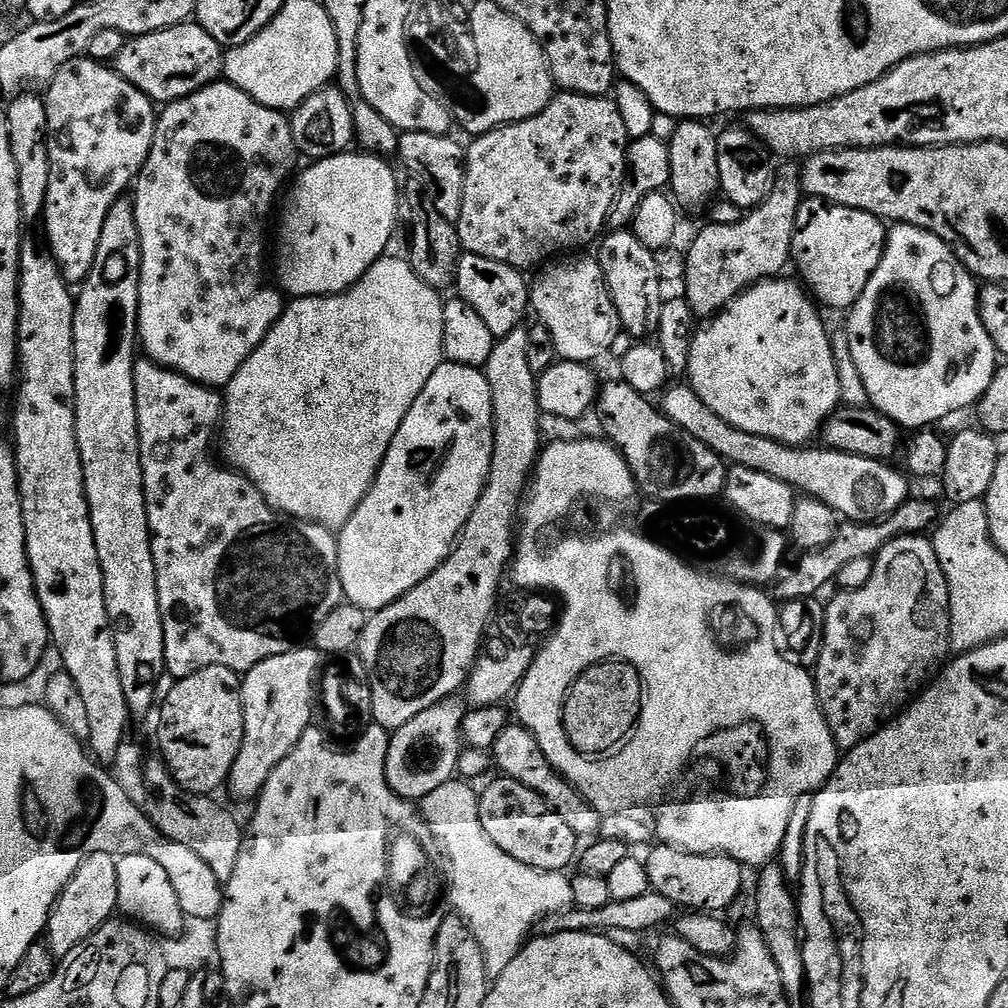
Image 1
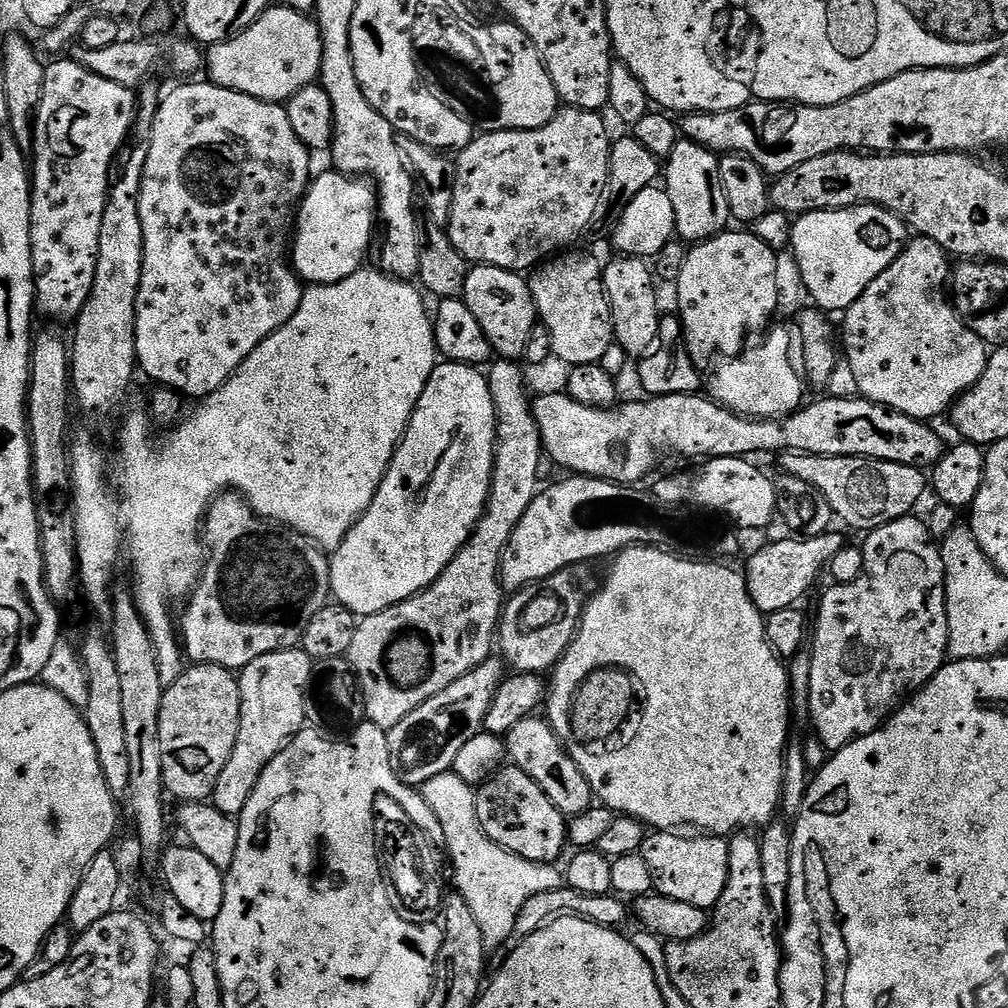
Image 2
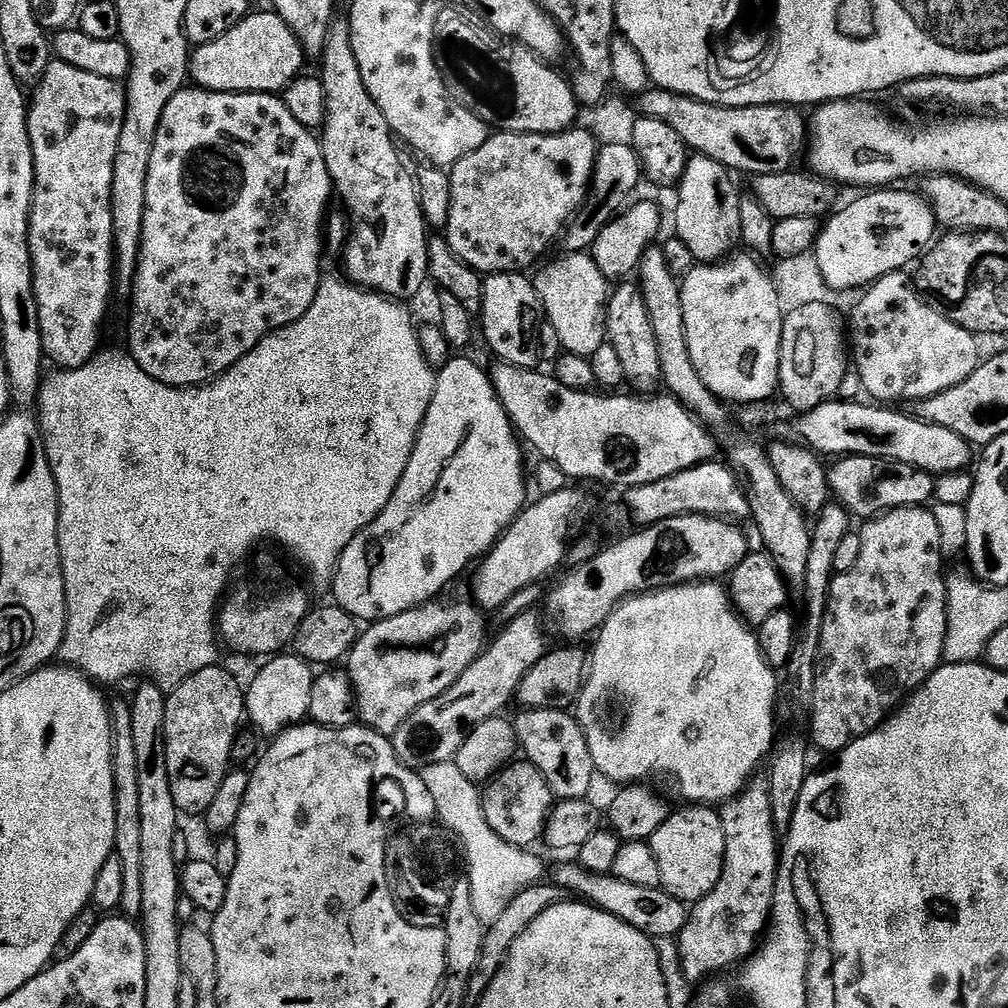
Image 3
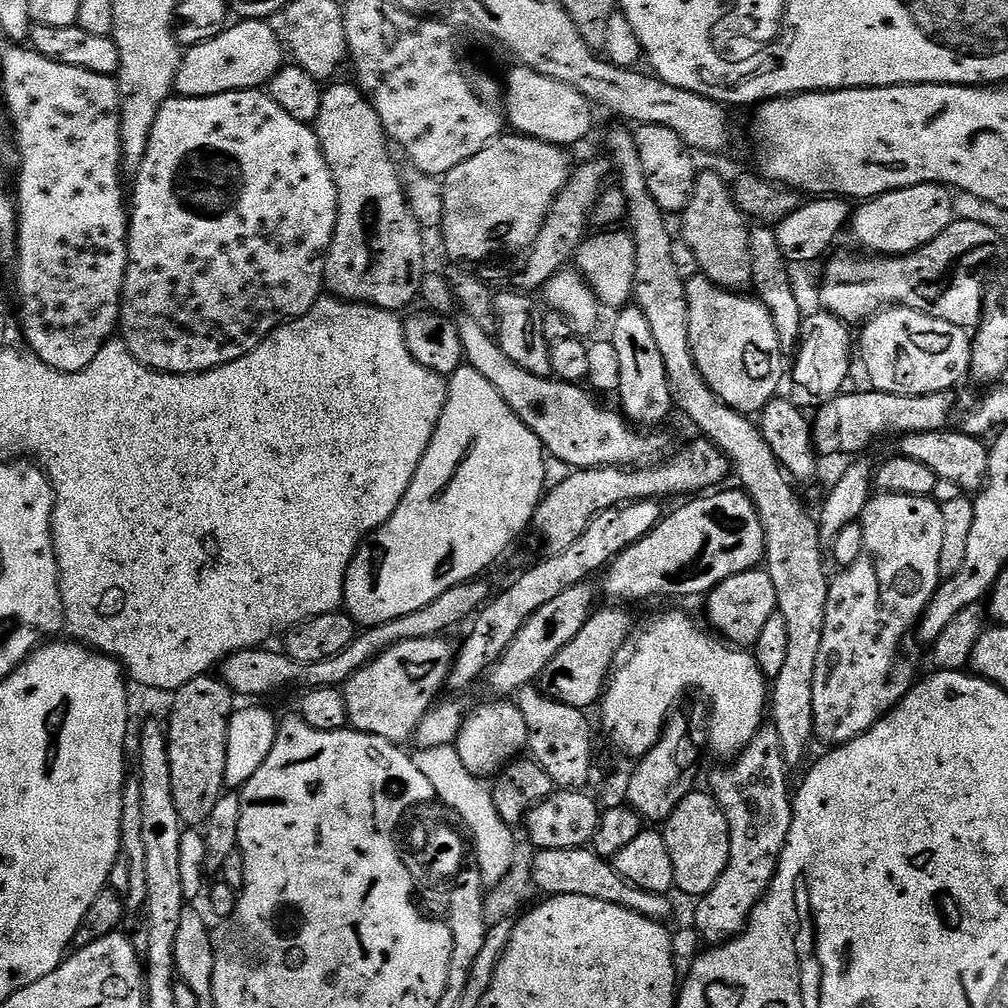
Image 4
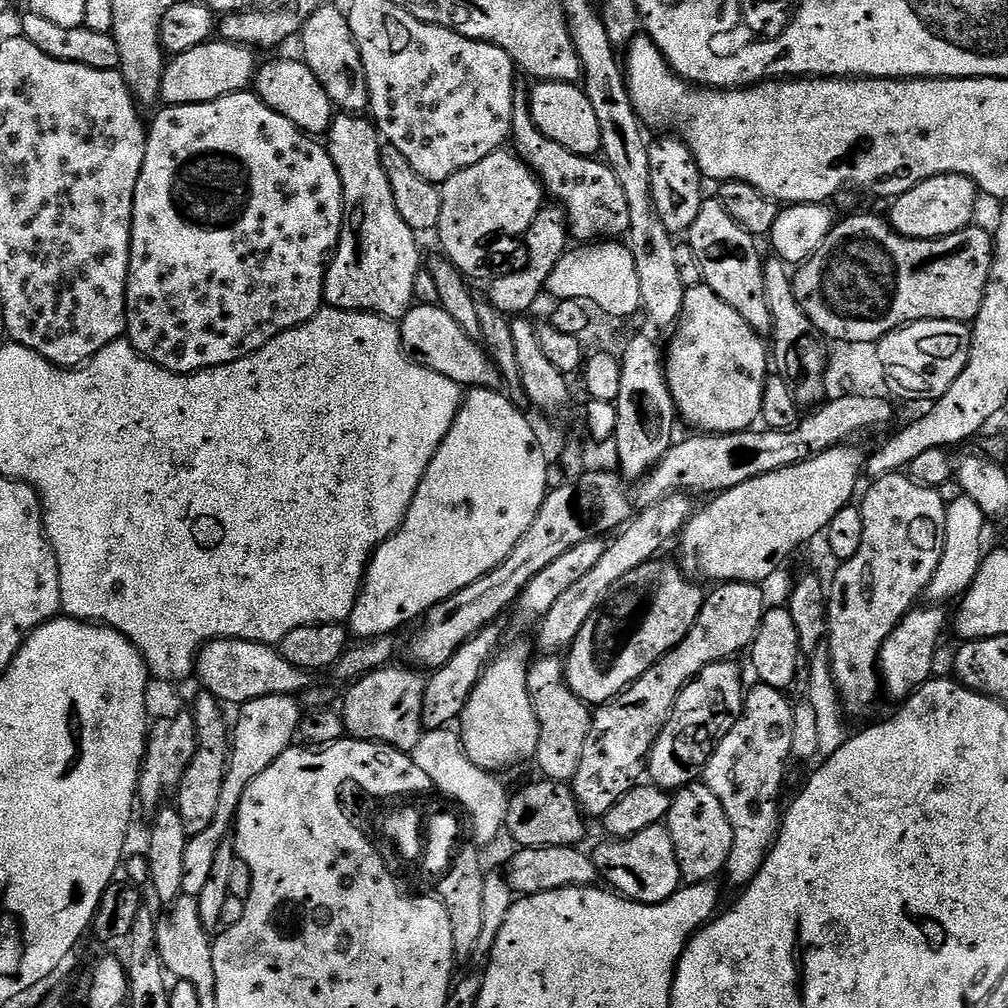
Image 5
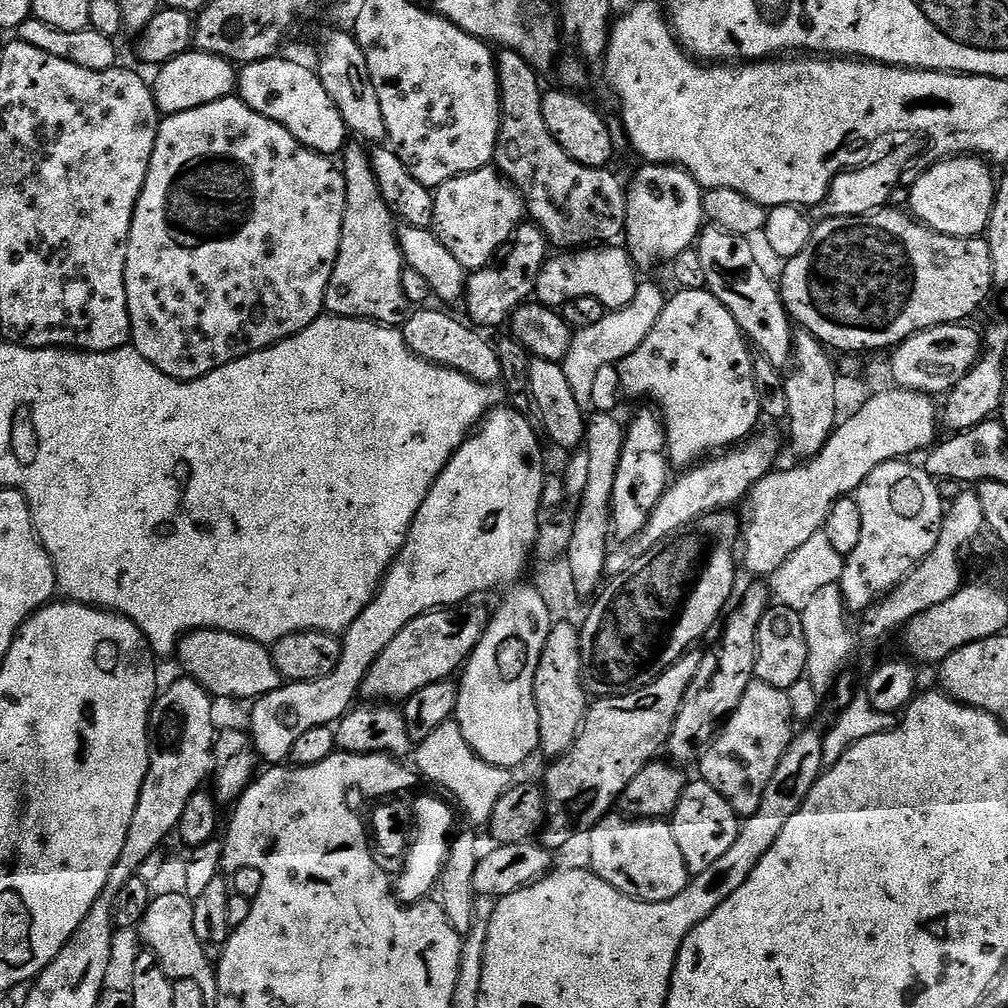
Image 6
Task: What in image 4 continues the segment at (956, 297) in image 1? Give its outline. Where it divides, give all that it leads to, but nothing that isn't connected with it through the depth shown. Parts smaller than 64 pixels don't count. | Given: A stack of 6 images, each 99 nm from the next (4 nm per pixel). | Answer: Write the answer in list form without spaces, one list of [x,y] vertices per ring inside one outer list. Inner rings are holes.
[[[893,306],[877,312],[859,332],[858,360],[864,363],[875,391],[907,396],[946,392],[969,375],[973,342],[969,329],[930,318],[913,308]]]

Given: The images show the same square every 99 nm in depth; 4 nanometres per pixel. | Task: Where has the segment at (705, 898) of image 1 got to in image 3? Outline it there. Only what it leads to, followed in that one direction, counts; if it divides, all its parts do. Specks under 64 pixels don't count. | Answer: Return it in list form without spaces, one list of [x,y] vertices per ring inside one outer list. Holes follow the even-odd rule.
[[[703,804],[684,806],[681,812],[673,811],[654,830],[651,841],[658,861],[660,888],[691,906],[706,898],[718,886],[724,873],[726,858],[726,834],[722,830],[722,818],[715,807]]]

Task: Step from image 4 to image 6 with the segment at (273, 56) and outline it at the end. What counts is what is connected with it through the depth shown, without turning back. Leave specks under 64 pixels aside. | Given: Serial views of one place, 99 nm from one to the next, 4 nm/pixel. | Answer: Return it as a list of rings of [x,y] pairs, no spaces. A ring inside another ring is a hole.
[[[189,50],[176,56],[170,62],[159,65],[156,81],[150,87],[156,105],[164,116],[173,116],[186,110],[194,110],[198,106],[206,106],[210,102],[225,100],[238,88],[238,72],[231,60],[223,60],[209,52]]]

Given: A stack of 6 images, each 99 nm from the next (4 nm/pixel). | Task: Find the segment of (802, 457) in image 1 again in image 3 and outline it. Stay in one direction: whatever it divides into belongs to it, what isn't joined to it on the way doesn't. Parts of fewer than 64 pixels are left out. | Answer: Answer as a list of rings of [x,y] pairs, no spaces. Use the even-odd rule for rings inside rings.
[[[846,456],[828,468],[831,495],[848,509],[853,517],[875,518],[894,508],[919,508],[927,505],[936,491],[936,481],[929,473],[914,466],[873,456]]]

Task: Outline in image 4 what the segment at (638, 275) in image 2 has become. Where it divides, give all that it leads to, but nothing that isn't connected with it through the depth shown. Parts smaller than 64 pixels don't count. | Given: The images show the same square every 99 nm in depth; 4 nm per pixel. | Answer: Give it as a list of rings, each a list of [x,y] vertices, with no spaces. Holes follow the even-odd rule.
[[[625,306],[615,313],[616,321],[612,324],[610,339],[614,350],[618,350],[618,359],[622,365],[622,382],[618,399],[623,415],[633,425],[645,424],[645,429],[652,430],[668,415],[673,415],[674,405],[670,398],[670,386],[666,382],[666,365],[662,362],[662,353],[650,330],[650,322],[646,322],[646,314],[635,306]]]

